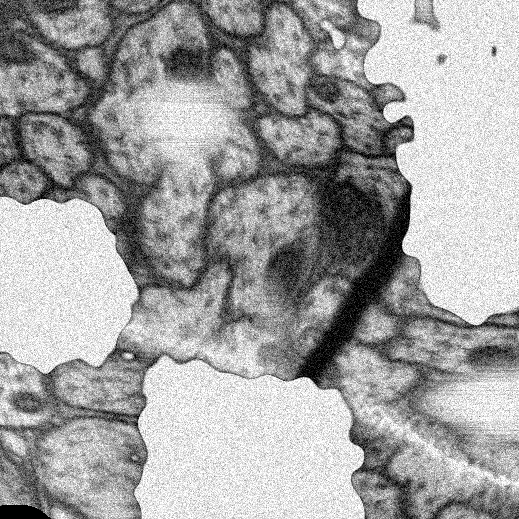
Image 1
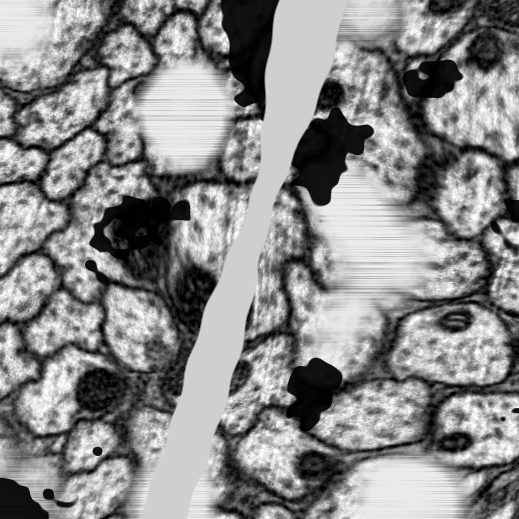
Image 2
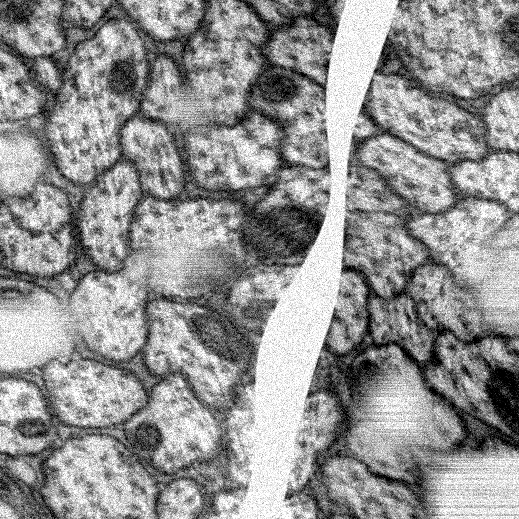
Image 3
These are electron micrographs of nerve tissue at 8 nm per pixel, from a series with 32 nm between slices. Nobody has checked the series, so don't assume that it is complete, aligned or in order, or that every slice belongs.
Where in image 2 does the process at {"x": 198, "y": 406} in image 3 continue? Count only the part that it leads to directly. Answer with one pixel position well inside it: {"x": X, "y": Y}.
{"x": 275, "y": 453}

